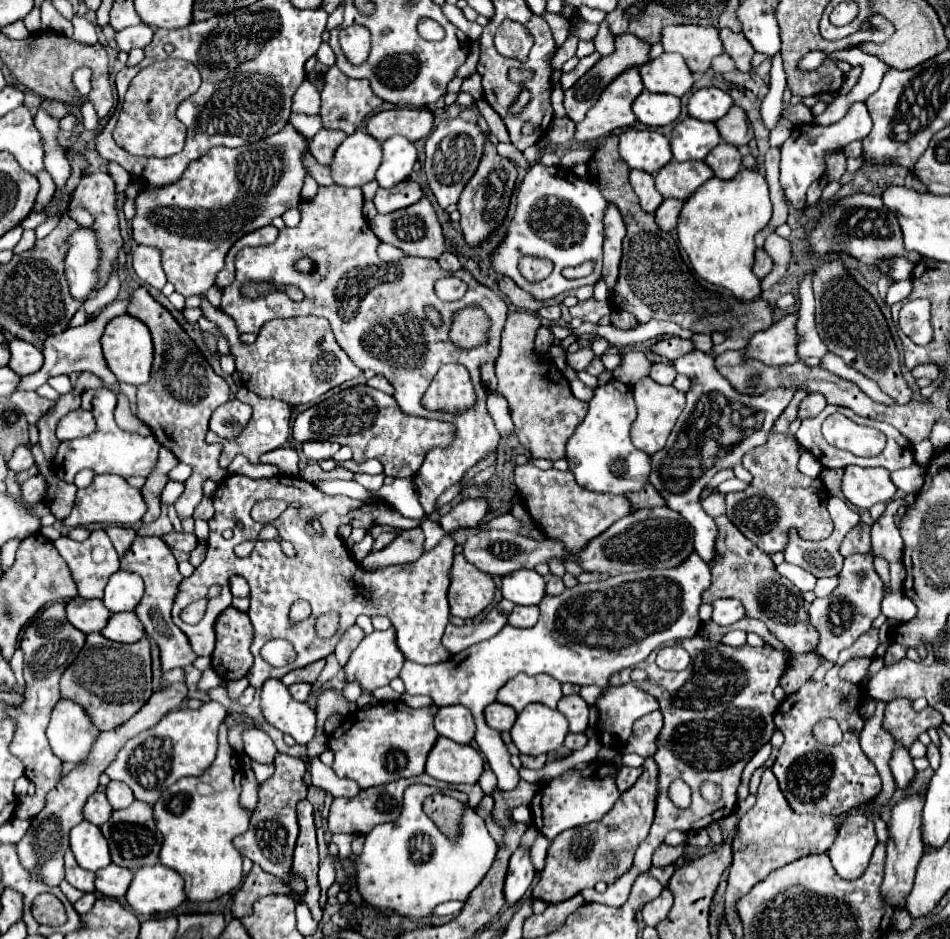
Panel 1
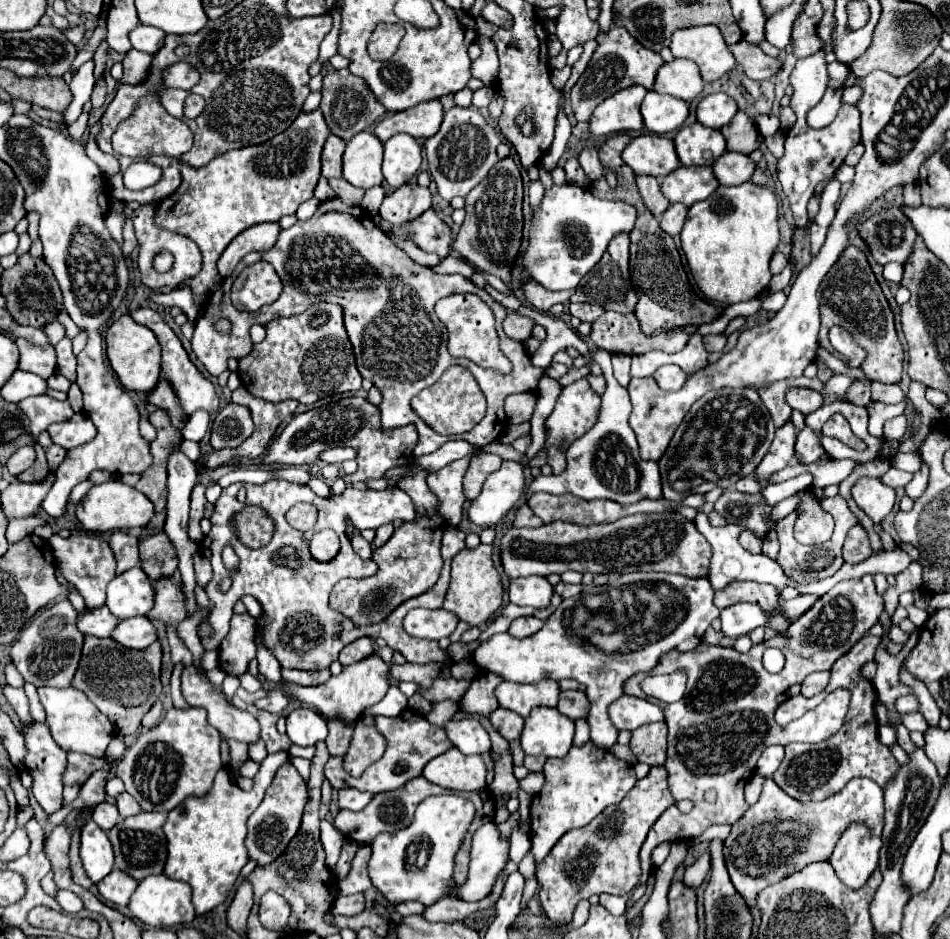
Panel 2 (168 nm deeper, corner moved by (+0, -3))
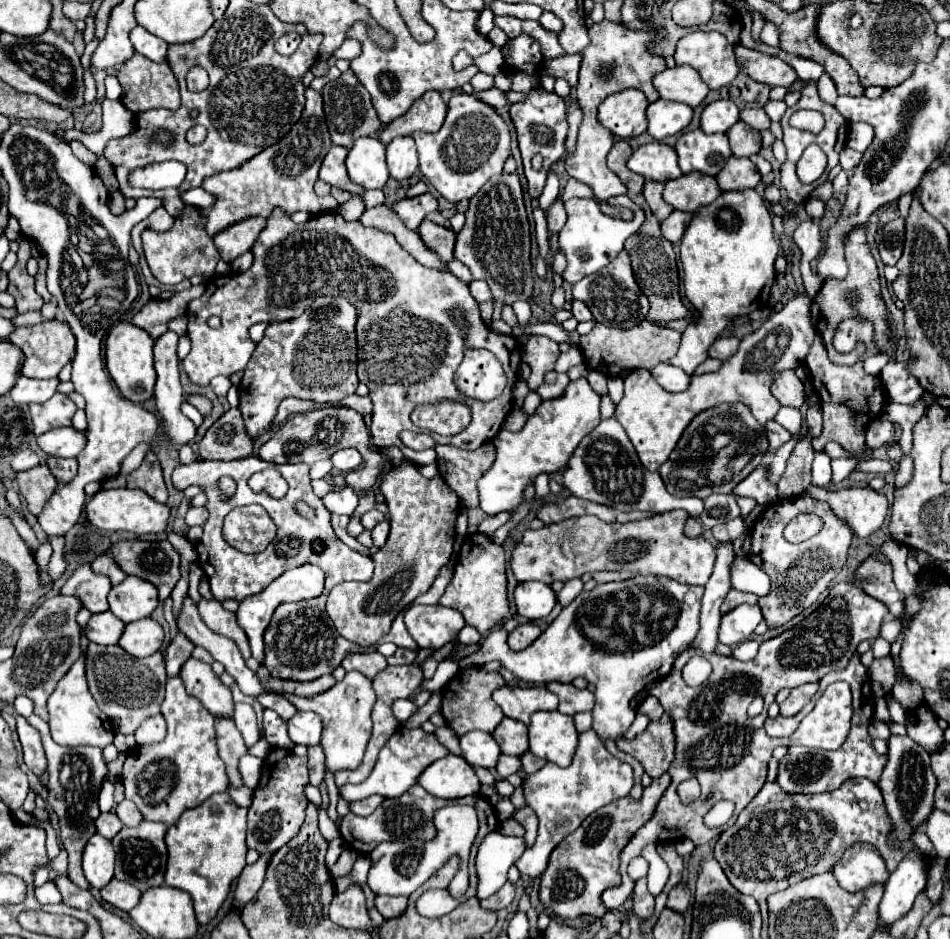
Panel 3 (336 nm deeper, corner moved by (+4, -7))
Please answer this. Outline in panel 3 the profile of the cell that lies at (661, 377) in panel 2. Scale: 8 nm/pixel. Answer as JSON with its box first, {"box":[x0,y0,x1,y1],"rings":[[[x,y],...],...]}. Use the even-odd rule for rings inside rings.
{"box":[652,364,690,392],"rings":[[[658,364],[652,376],[668,392],[684,392],[690,386],[690,376],[672,364]]]}

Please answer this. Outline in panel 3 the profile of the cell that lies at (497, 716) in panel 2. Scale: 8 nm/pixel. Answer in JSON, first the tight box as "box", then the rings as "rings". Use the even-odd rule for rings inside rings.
{"box":[492,718,528,756],"rings":[[[504,718],[492,736],[498,740],[502,754],[522,756],[528,750],[528,726],[518,720]]]}

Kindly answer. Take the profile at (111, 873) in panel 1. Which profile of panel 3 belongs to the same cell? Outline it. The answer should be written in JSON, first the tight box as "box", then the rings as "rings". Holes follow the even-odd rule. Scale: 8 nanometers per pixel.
{"box":[100,878,140,912],"rings":[[[116,878],[106,888],[102,888],[100,894],[102,894],[102,900],[110,902],[112,906],[116,906],[124,912],[130,912],[140,900],[140,890],[138,888],[134,888],[132,884],[126,884],[122,880],[116,880]]]}

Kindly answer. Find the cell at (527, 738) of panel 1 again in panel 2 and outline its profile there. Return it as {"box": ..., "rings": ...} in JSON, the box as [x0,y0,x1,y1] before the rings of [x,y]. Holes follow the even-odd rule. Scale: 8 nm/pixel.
{"box":[520,708,574,758],"rings":[[[532,708],[526,718],[520,742],[524,754],[562,758],[574,738],[574,722],[562,716],[556,708]]]}

